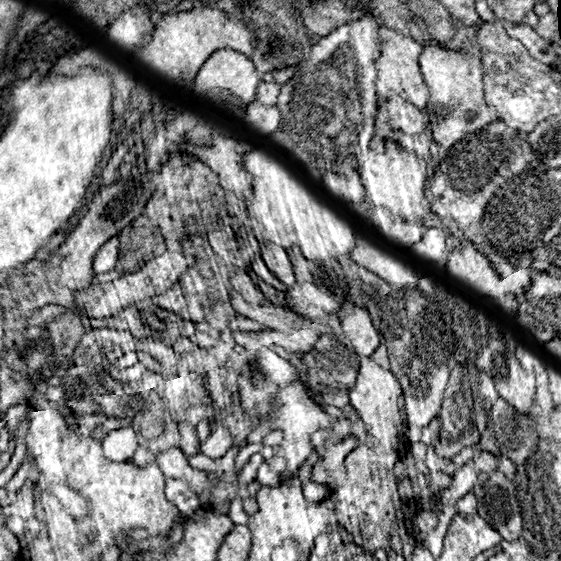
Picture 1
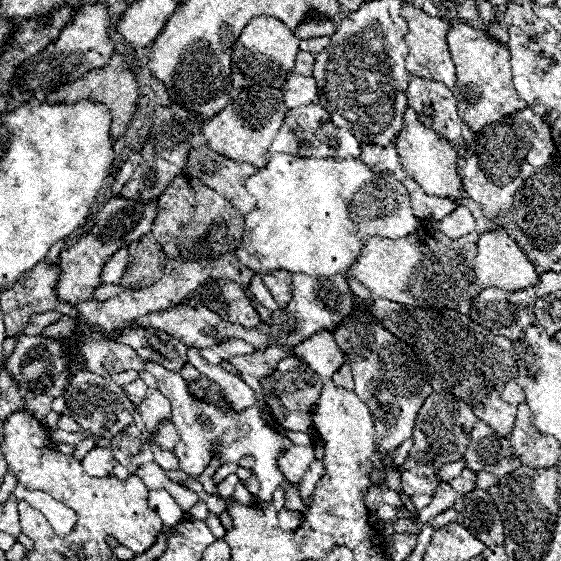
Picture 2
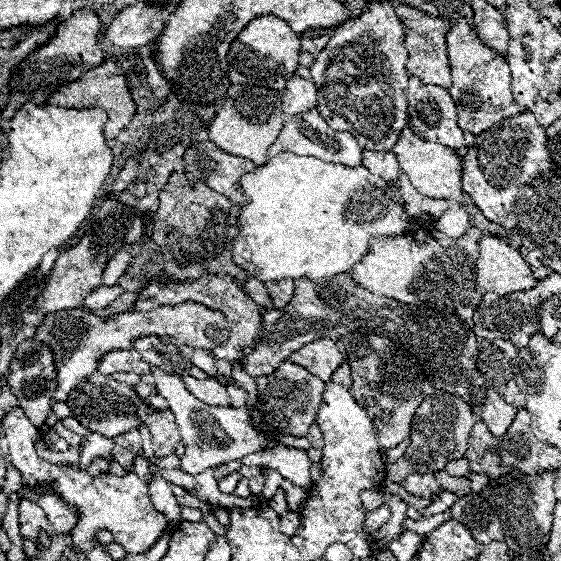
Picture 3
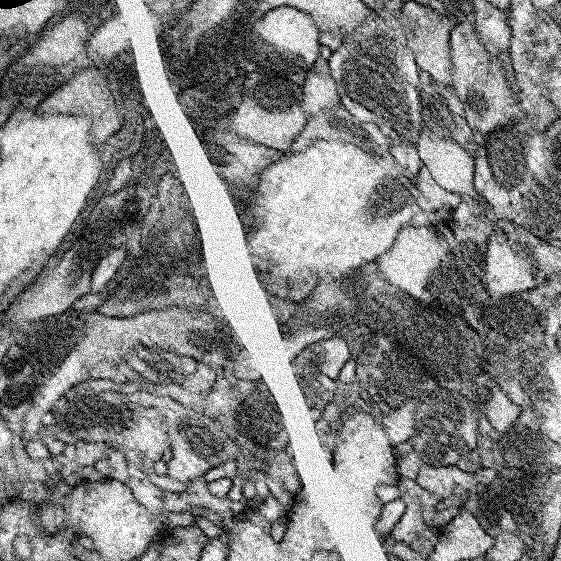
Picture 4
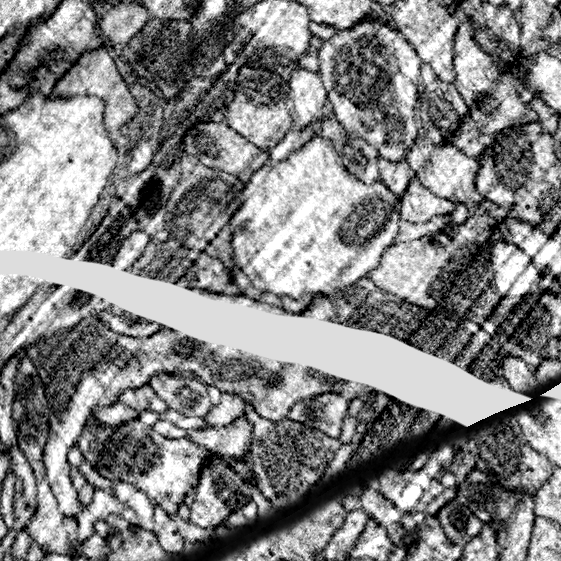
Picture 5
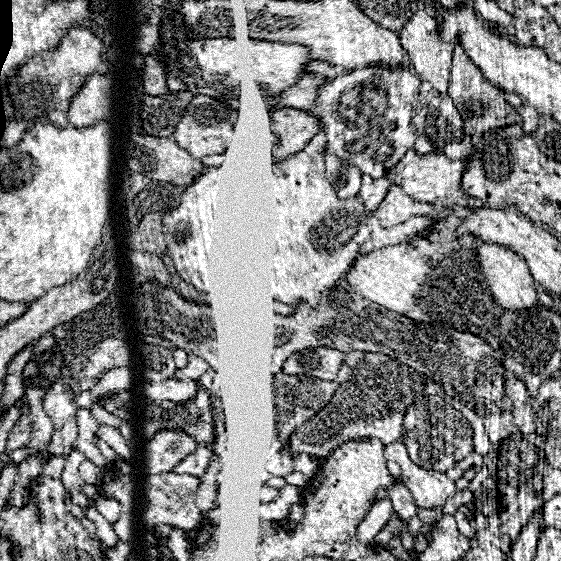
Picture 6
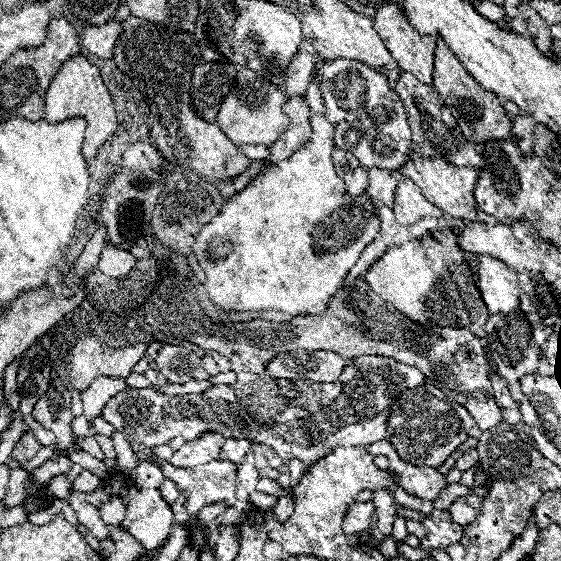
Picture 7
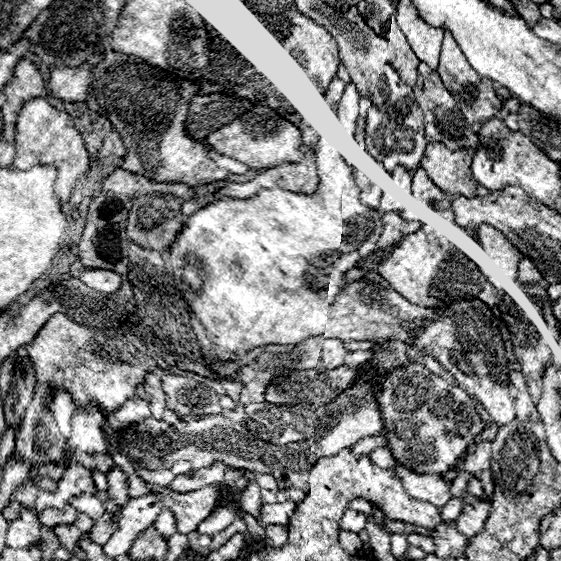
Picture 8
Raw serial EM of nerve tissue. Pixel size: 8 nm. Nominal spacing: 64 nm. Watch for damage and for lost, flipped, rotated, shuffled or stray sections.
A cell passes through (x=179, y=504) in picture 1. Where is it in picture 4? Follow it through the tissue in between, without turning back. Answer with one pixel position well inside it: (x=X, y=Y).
(x=146, y=493)

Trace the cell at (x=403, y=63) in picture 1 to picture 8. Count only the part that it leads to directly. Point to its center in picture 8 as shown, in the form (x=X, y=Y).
(x=429, y=45)

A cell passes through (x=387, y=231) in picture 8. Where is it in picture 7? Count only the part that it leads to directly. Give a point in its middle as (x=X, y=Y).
(x=393, y=233)

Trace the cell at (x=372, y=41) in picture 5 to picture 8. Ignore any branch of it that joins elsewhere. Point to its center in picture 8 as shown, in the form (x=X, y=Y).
(x=395, y=124)

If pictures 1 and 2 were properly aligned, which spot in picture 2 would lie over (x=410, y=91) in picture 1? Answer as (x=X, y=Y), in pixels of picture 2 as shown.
(x=439, y=68)

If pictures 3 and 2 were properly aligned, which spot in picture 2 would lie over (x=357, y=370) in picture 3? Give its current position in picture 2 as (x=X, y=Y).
(x=357, y=370)

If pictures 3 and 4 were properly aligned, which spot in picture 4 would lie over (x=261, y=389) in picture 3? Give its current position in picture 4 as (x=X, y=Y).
(x=249, y=394)

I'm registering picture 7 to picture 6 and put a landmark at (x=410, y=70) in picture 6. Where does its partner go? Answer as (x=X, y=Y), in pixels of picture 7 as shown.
(x=389, y=57)

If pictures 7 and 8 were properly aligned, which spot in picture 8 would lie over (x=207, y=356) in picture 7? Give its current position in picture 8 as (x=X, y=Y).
(x=217, y=389)

